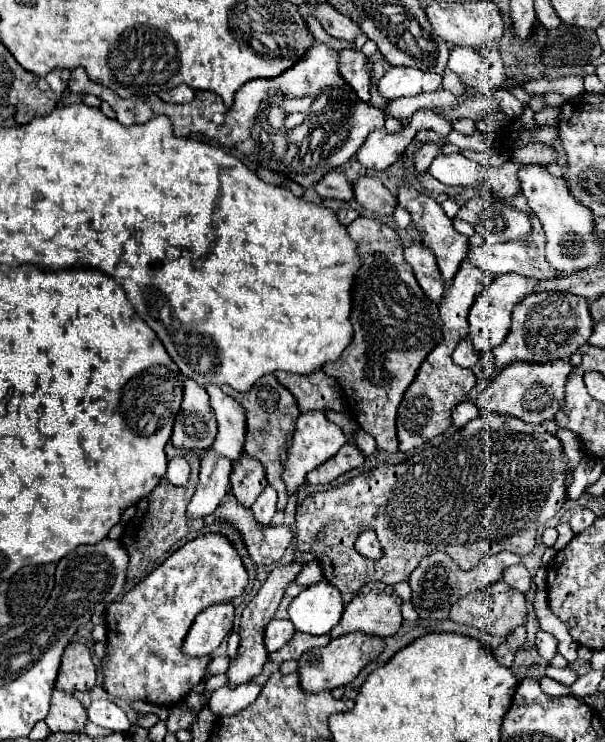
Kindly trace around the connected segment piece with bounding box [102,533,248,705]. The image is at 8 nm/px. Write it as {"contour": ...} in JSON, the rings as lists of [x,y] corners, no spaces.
{"contour":[[[204,533],[172,553],[122,601],[106,609],[108,657],[104,659],[104,689],[120,699],[176,703],[206,675],[210,656],[186,657],[180,645],[194,617],[210,607],[228,603],[244,593],[248,571],[228,537]]]}

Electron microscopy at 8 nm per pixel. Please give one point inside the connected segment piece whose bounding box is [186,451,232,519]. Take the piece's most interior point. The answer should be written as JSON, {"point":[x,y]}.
{"point":[215,470]}

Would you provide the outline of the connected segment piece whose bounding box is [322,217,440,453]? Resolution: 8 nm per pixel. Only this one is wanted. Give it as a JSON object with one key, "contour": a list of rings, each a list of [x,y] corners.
{"contour":[[[358,217],[346,231],[356,241],[362,263],[352,287],[350,323],[354,337],[340,359],[324,363],[322,369],[340,383],[346,399],[350,399],[348,407],[354,419],[376,439],[378,449],[394,453],[398,451],[396,409],[416,369],[436,345],[438,305],[416,283],[412,267],[402,257],[402,243],[394,229],[378,219]]]}

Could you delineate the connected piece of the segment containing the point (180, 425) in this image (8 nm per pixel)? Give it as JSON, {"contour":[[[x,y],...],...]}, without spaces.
{"contour":[[[186,379],[184,383],[184,399],[180,413],[176,415],[172,445],[186,451],[208,449],[216,437],[216,419],[212,413],[212,405],[204,387],[200,387],[194,379]]]}

